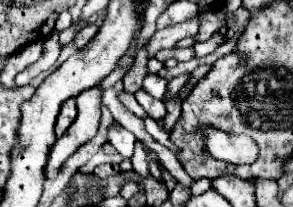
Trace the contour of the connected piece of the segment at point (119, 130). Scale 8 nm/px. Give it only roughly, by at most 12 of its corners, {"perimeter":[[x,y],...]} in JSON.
{"perimeter":[[120,123],[108,125],[108,143],[130,159],[134,155],[136,137]]}

